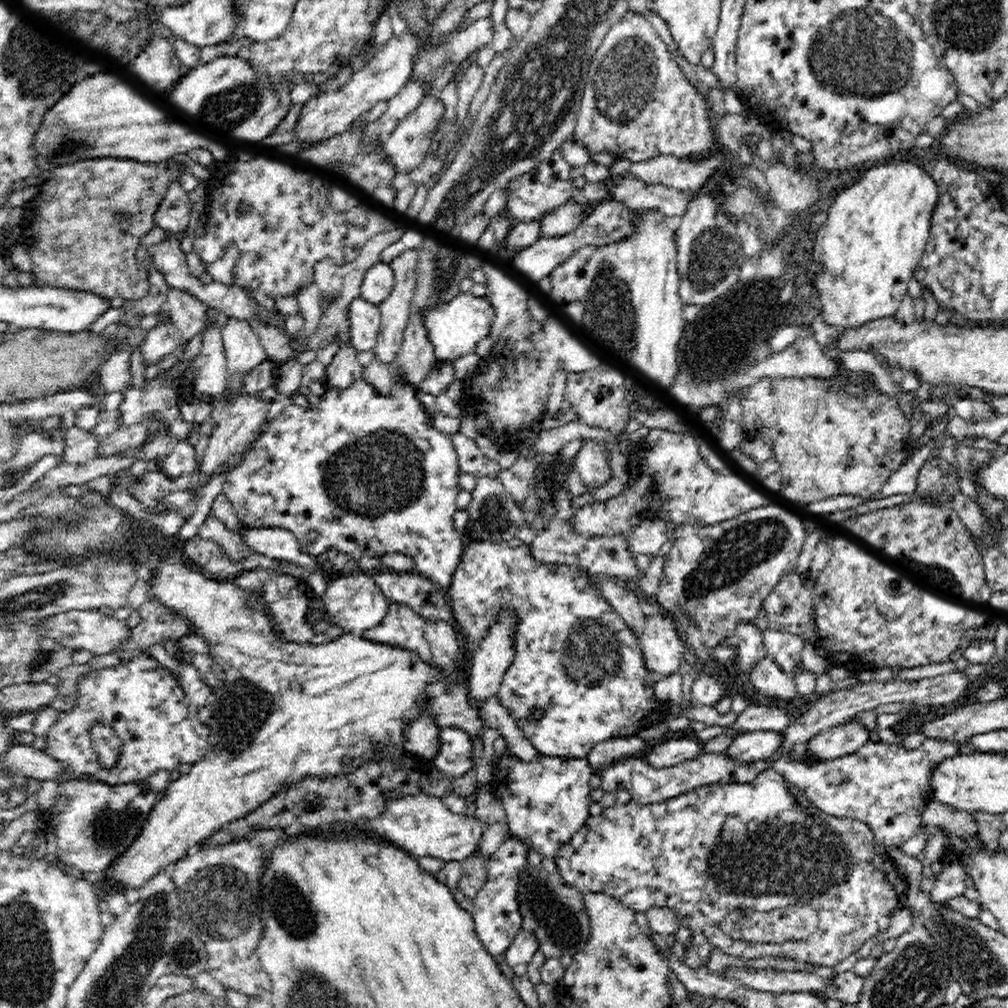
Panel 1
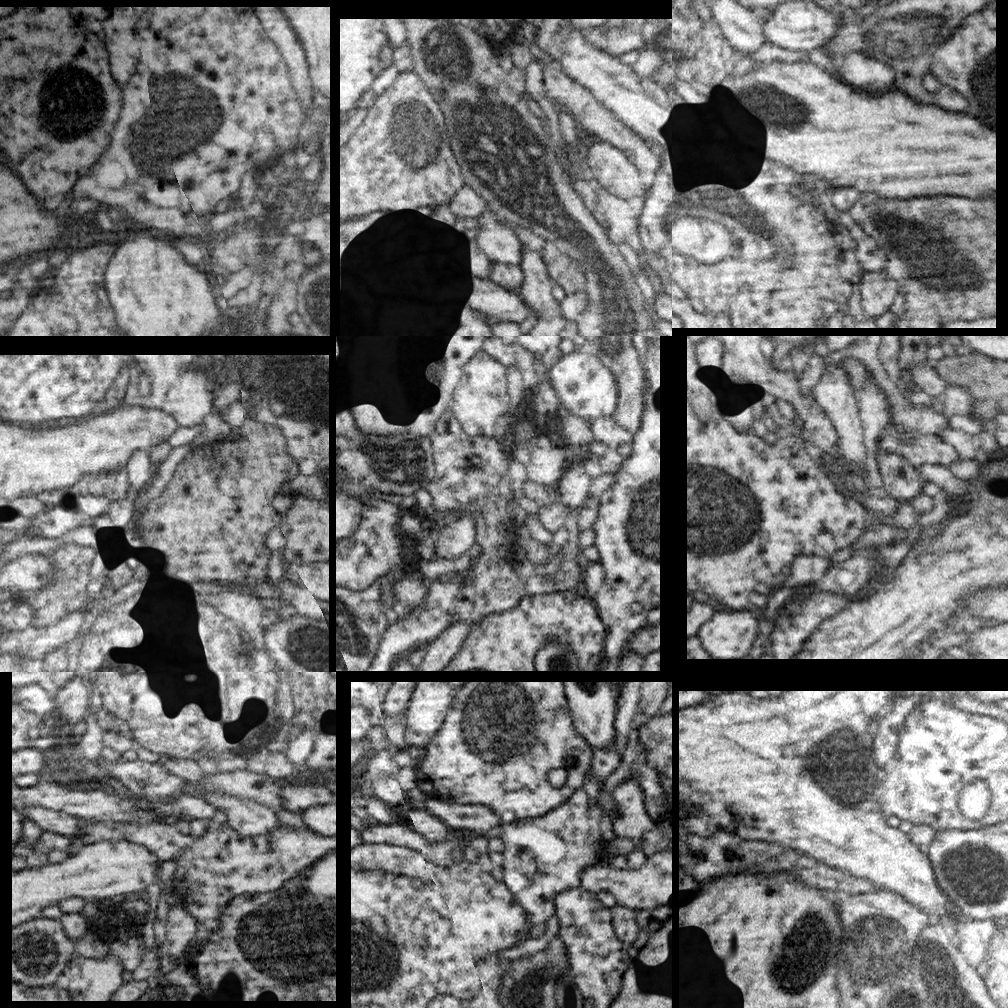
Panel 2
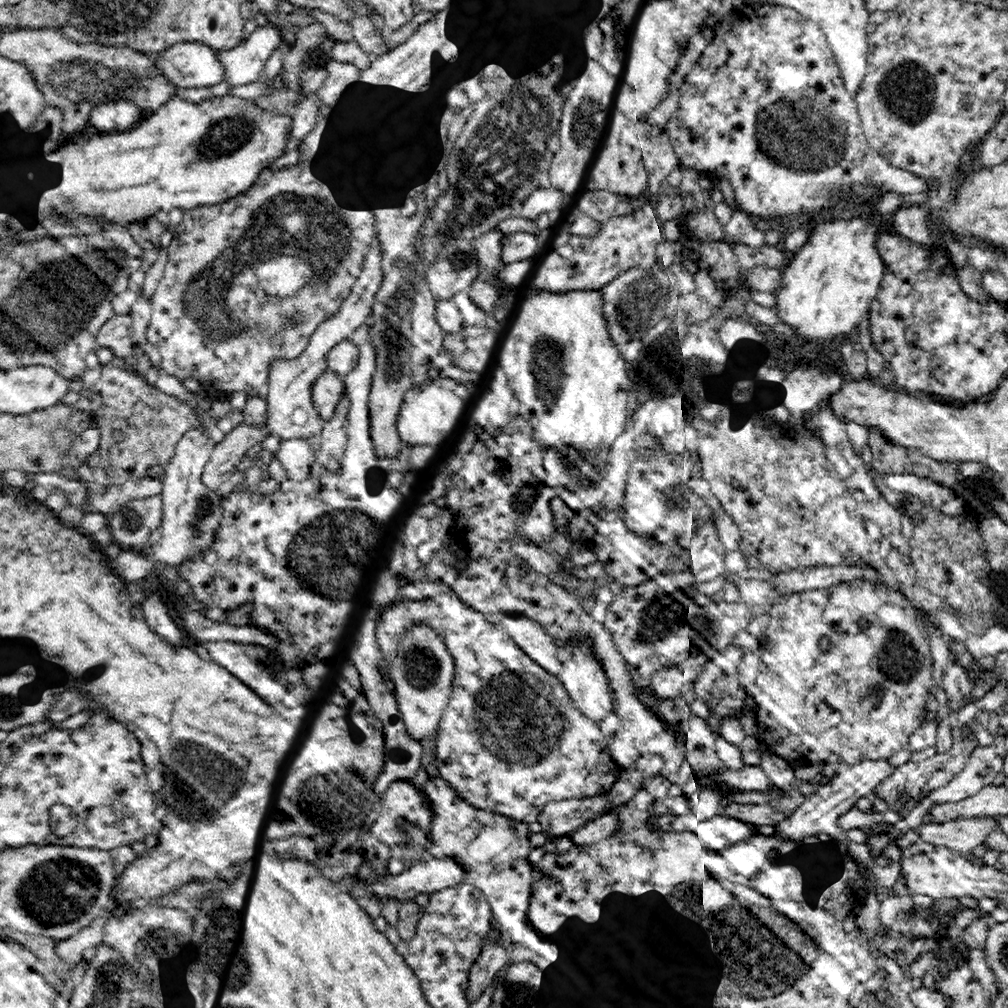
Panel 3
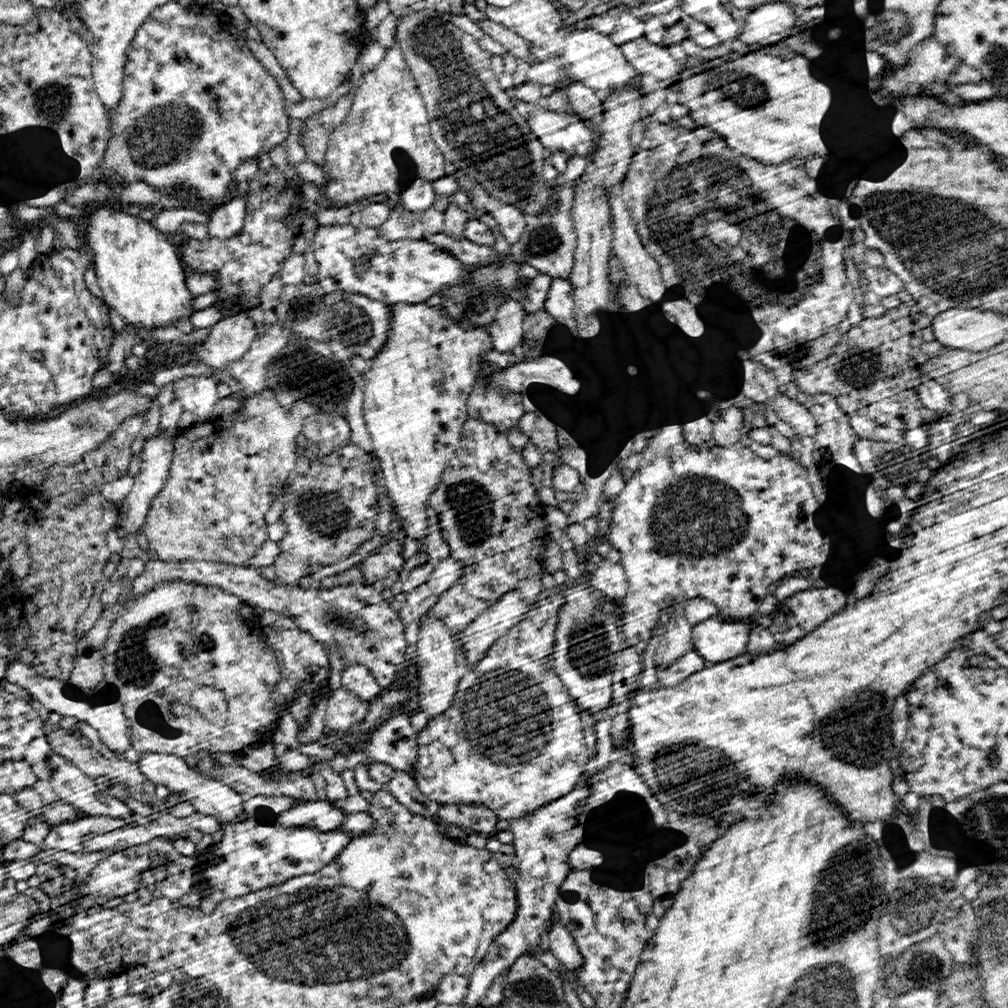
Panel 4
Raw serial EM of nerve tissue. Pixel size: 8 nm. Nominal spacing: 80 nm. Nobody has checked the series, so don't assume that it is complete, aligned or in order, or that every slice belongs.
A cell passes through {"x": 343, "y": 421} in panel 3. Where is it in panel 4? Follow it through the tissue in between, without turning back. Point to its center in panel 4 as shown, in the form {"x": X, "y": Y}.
{"x": 698, "y": 427}

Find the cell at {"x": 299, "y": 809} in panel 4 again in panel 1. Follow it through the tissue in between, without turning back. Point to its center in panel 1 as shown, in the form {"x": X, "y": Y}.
{"x": 757, "y": 746}

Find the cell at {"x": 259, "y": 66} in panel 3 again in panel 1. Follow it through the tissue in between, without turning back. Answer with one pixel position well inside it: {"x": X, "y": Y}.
{"x": 263, "y": 15}

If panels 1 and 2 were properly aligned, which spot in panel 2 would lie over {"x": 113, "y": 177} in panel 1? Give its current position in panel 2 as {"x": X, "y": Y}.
{"x": 938, "y": 215}

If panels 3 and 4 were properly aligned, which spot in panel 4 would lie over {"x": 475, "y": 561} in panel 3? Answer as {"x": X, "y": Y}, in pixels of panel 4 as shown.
{"x": 528, "y": 560}

